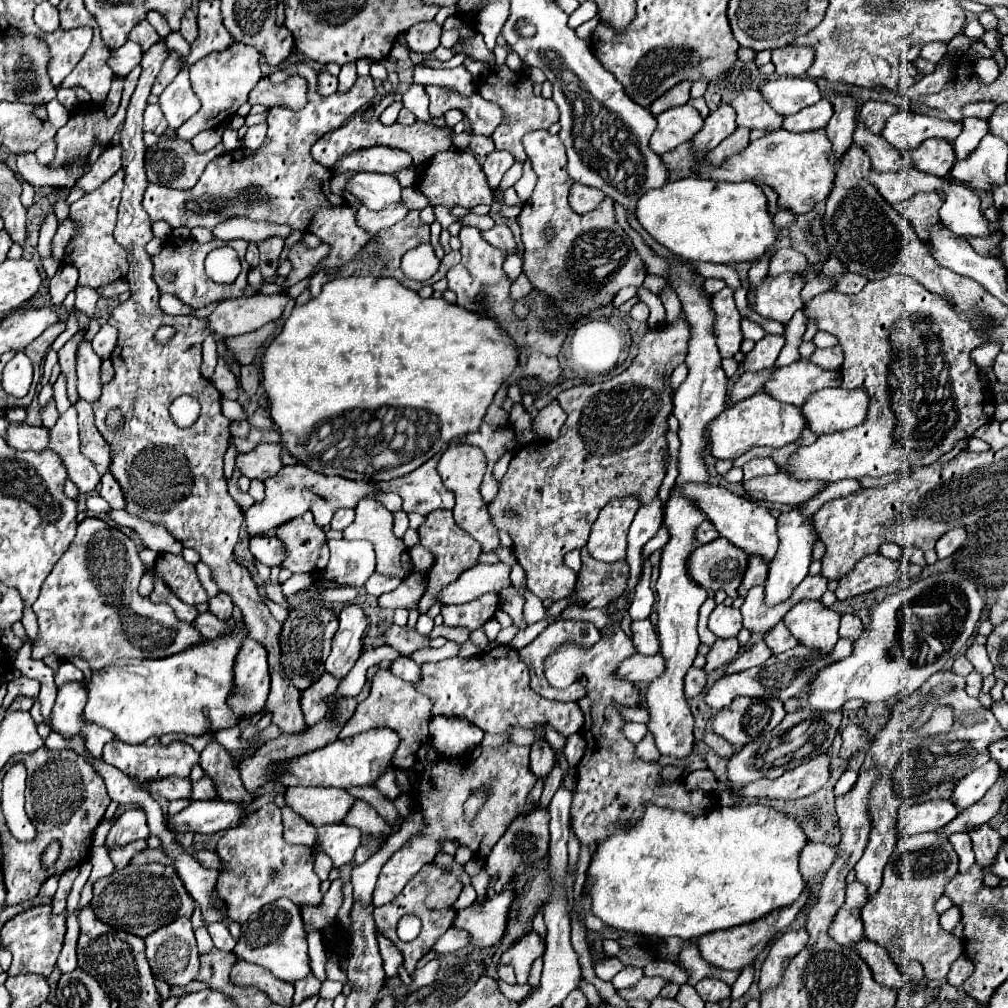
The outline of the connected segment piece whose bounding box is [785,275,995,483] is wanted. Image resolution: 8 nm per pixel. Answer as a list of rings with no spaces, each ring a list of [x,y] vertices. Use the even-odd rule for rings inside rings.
[[[889,275],[885,279],[869,281],[865,289],[857,295],[843,293],[821,293],[813,297],[805,309],[809,317],[817,319],[821,331],[833,333],[843,345],[845,361],[841,365],[843,389],[863,387],[869,397],[869,417],[863,425],[849,431],[837,431],[829,435],[819,435],[813,445],[801,447],[789,461],[789,471],[797,479],[861,479],[861,477],[881,477],[901,469],[903,461],[909,465],[929,465],[939,459],[939,455],[949,453],[961,439],[967,439],[981,425],[993,419],[993,399],[991,393],[983,393],[979,381],[979,369],[969,359],[969,351],[983,345],[983,339],[975,333],[975,323],[969,315],[953,309],[939,295],[929,293],[915,279],[907,275]]]

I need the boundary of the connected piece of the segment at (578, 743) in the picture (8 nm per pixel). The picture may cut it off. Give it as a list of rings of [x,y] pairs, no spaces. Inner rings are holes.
[[[575,733],[575,735],[567,737],[565,747],[563,747],[563,755],[565,755],[565,759],[571,767],[575,767],[581,761],[583,751],[585,751],[585,739],[583,739],[581,733]]]

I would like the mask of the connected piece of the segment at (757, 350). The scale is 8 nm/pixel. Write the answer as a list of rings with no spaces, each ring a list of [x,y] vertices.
[[[767,333],[761,341],[755,343],[753,351],[745,355],[743,369],[745,371],[761,371],[761,369],[773,367],[775,361],[777,361],[777,355],[781,353],[783,343],[785,343],[783,335],[771,335],[771,333]]]

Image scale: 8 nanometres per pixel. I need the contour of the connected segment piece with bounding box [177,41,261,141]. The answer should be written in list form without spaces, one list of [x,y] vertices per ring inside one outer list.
[[[233,41],[233,47],[227,47],[225,51],[213,51],[213,55],[207,55],[205,59],[199,59],[195,65],[191,65],[191,87],[201,99],[201,109],[177,129],[177,137],[191,141],[201,131],[227,123],[233,113],[247,101],[249,91],[261,79],[259,59],[261,53],[255,47]]]

